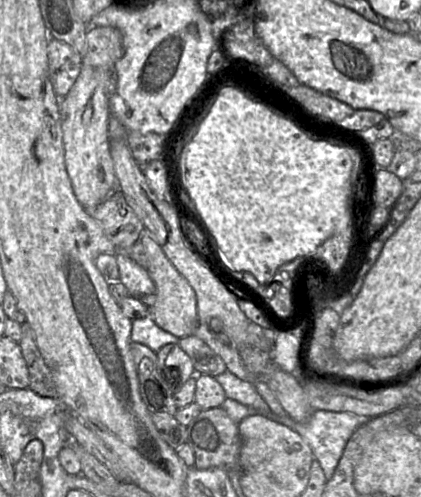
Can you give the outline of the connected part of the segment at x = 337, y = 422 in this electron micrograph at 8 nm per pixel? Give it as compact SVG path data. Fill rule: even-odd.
M323 410L313 411L310 418L304 423L294 421L287 414L276 415L271 411L269 411L266 417L291 428L302 436L311 448L314 459L319 462L321 468L323 469L327 481L334 475L346 444L353 432L362 424L364 420L368 420L362 419L361 417L351 413Z

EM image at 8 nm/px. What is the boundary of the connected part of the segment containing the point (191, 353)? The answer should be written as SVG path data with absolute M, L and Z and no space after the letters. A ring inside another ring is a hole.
M196 336L180 338L178 345L190 357L196 372L216 377L227 370L223 359Z

